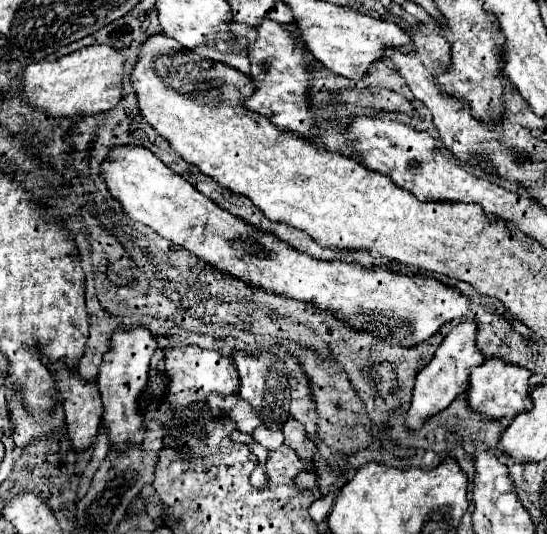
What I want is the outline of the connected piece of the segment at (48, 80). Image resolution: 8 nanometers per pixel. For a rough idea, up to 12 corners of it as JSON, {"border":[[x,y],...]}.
{"border":[[91,45],[25,69],[21,97],[55,117],[125,97],[125,57]]}

